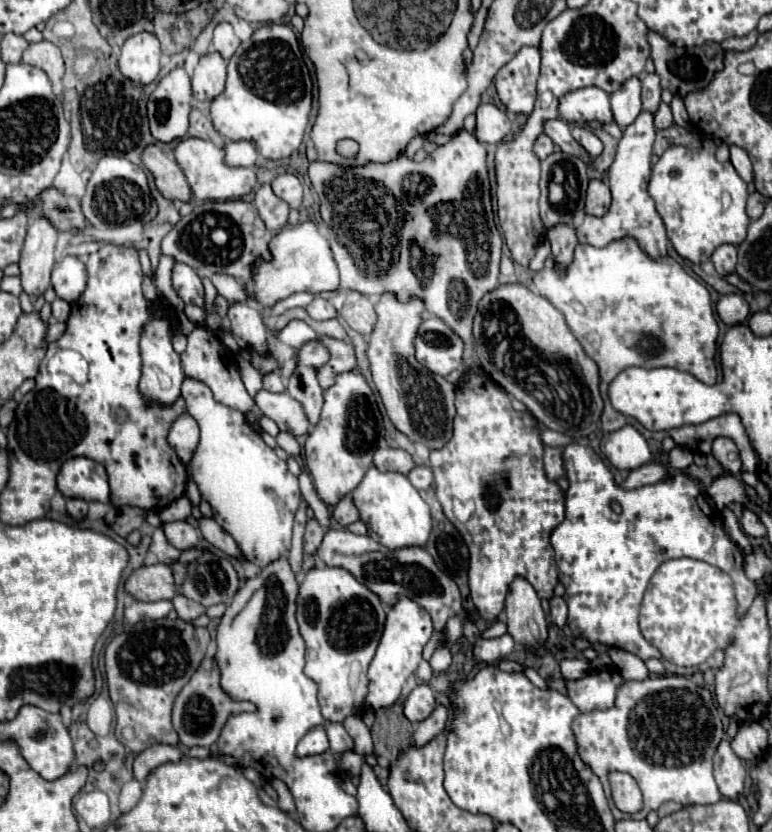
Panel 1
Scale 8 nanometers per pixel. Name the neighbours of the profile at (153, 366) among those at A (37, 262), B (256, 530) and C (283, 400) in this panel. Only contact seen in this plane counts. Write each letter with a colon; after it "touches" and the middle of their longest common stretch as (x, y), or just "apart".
A: apart
B: touches (181, 387)
C: apart

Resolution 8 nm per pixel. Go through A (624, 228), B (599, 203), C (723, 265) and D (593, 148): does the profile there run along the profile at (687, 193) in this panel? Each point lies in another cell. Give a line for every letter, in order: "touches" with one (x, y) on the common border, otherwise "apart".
A: touches (655, 206)
B: apart
C: touches (721, 245)
D: apart

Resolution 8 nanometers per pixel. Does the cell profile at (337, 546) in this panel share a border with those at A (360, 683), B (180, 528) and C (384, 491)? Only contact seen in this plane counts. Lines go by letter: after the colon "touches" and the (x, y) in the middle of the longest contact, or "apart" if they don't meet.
A: touches (358, 581)
B: apart
C: touches (393, 549)

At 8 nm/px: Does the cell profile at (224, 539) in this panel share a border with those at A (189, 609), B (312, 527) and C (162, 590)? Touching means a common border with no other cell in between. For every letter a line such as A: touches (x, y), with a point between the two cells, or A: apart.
A: apart
B: apart
C: apart

